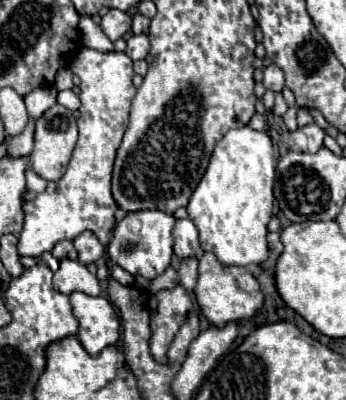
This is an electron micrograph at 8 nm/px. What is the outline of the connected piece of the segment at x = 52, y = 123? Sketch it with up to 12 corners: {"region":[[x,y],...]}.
{"region":[[71,110],[35,122],[31,168],[59,180],[77,142]]}

